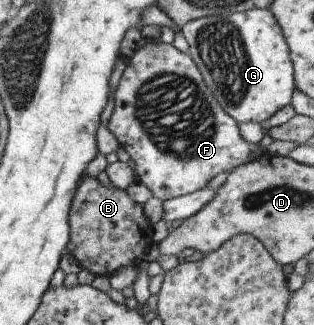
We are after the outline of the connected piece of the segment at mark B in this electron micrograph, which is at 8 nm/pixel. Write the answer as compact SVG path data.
M93 176L83 177L72 193L68 211L69 255L81 269L110 276L119 267L136 266L143 260L151 239L152 226L142 210L142 204L133 201L125 190L105 187Z

